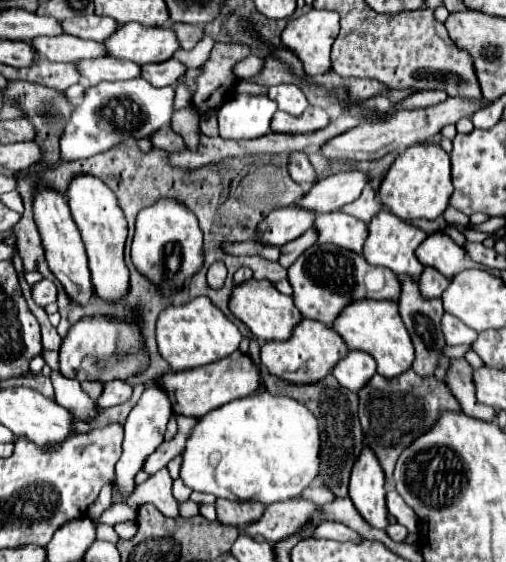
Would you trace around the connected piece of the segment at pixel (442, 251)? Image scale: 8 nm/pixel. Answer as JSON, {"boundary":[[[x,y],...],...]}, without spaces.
{"boundary":[[[442,233],[428,235],[422,243],[422,247],[416,249],[416,255],[422,265],[434,267],[448,279],[452,279],[458,271],[482,267],[482,265],[474,263],[460,245],[456,245],[448,235],[442,235]]]}

